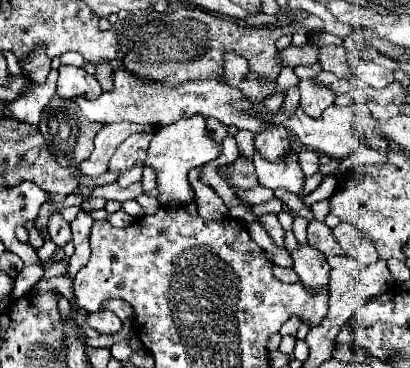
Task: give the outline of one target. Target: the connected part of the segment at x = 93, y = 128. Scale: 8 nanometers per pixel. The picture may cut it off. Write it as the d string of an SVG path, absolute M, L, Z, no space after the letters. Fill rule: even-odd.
M57 95L45 107L45 115L39 123L39 131L43 133L51 155L63 167L79 167L79 163L93 153L93 139L99 133L99 129L101 129L101 123L87 121L71 99L61 99Z

